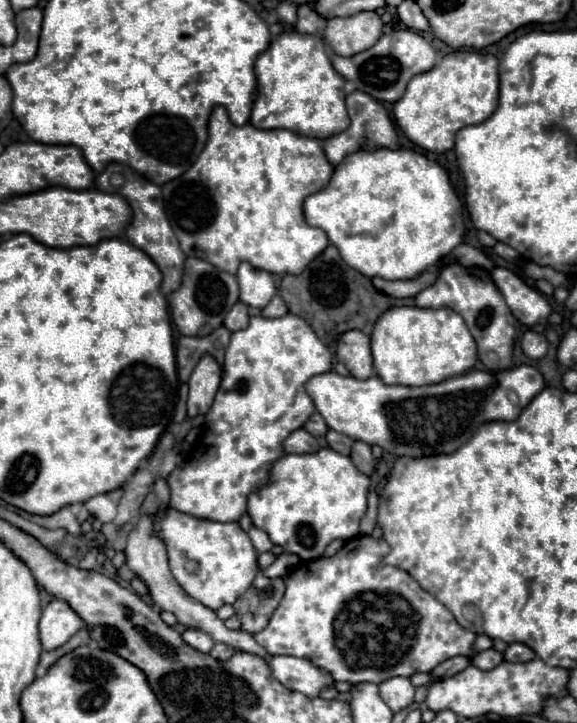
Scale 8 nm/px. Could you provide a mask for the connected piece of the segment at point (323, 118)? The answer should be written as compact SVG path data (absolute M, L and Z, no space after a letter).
M287 31L279 35L271 43L271 47L259 55L255 61L255 75L257 75L257 99L251 113L251 125L257 129L289 129L303 137L325 139L329 133L341 133L341 129L349 127L349 115L345 109L345 93L343 85L345 79L333 69L329 51L325 43L317 35L301 35L297 31Z

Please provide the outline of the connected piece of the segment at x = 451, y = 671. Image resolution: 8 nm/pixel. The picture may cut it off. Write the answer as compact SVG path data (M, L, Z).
M451 657L451 659L443 661L441 665L437 665L437 667L431 671L431 675L433 675L433 679L447 679L447 677L457 675L459 671L463 671L469 663L471 663L471 661L469 661L467 657Z

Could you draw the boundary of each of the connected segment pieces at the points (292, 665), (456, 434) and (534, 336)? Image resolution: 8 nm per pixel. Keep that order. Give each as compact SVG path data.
M277 655L277 657L271 657L267 661L273 669L275 679L279 679L285 687L307 695L309 699L319 697L319 693L323 689L329 689L335 683L331 673L317 669L309 659Z
M521 365L507 371L469 371L459 377L423 387L403 387L403 385L385 385L377 375L369 379L355 379L351 375L343 377L335 371L315 375L305 385L311 395L317 411L323 415L329 429L343 433L355 441L365 441L367 445L379 445L383 451L395 457L433 457L447 455L465 445L473 433L489 421L515 421L529 405L529 401L545 387L541 373L535 367Z
M525 331L525 335L521 337L521 347L523 353L531 359L541 359L547 353L547 339L543 333L535 333L535 331Z

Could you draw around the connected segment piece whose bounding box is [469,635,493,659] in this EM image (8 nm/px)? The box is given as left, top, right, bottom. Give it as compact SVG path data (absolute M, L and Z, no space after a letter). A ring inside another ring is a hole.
M477 635L475 643L473 643L473 653L469 655L469 659L473 659L477 653L487 651L487 649L491 649L491 647L493 647L493 641L491 641L487 635Z

